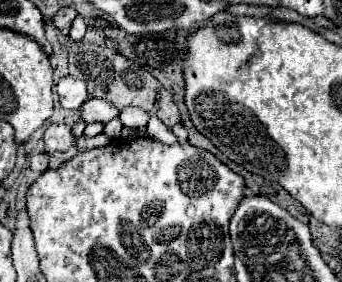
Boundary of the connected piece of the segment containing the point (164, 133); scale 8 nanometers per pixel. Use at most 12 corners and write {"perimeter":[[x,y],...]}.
{"perimeter":[[151,117],[147,135],[173,145],[177,137],[157,117]]}

